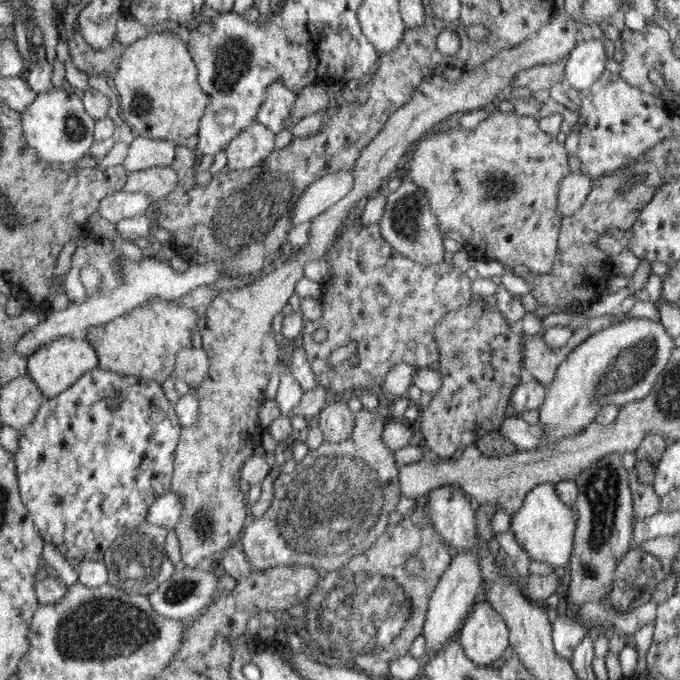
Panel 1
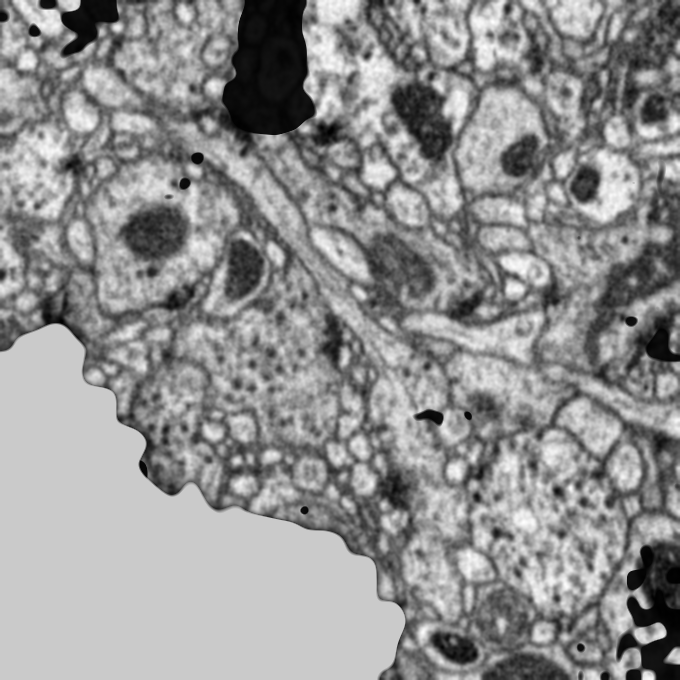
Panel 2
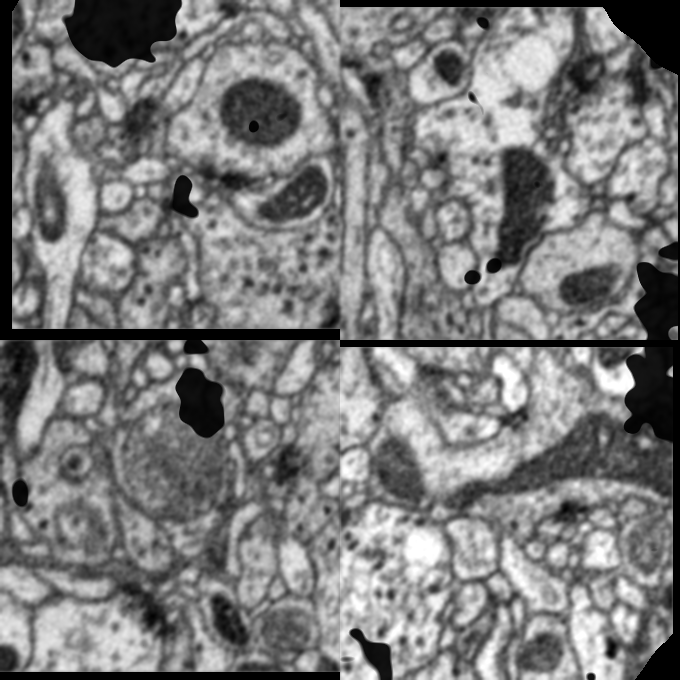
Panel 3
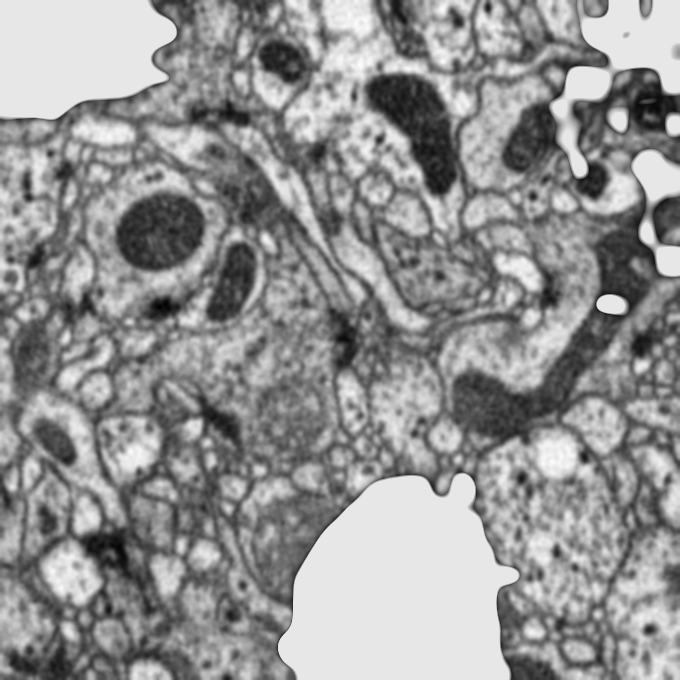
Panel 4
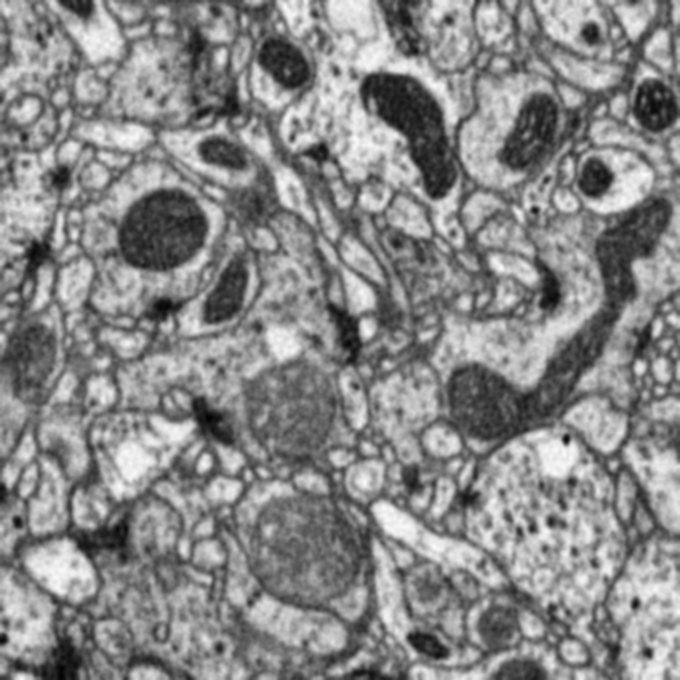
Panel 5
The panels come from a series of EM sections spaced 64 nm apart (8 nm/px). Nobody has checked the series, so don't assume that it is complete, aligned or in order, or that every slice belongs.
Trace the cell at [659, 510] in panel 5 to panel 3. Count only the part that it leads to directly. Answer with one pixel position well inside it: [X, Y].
[489, 662]

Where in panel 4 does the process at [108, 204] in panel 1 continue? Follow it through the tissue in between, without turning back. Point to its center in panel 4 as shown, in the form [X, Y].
[521, 267]

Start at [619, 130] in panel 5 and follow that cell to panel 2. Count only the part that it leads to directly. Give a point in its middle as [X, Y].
[673, 169]

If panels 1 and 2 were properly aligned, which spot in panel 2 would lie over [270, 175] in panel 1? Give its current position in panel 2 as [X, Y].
[384, 228]

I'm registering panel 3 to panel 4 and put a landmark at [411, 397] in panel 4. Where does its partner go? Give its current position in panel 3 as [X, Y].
[343, 415]

